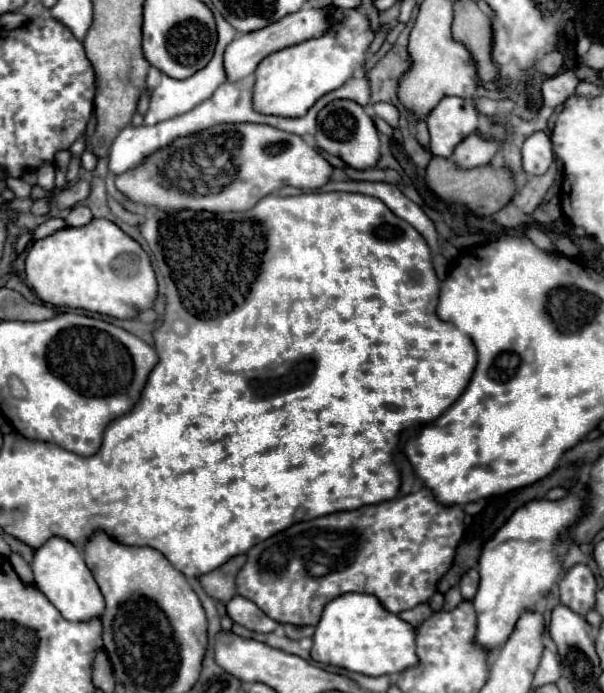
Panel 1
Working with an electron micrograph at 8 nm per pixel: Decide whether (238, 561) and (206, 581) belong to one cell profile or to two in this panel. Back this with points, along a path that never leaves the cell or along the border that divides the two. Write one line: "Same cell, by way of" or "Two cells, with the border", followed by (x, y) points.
Same cell, by way of (222, 578)

